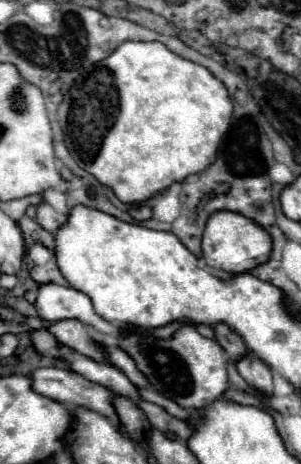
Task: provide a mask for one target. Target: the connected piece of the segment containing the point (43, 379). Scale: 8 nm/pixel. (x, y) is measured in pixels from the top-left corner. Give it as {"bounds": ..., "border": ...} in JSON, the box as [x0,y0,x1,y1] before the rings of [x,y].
{"bounds":[31,367,119,425],"border":[[[41,367],[31,371],[31,389],[65,407],[85,407],[105,415],[109,421],[119,425],[117,413],[111,405],[111,393],[103,385],[97,385],[83,375],[57,367]]]}

